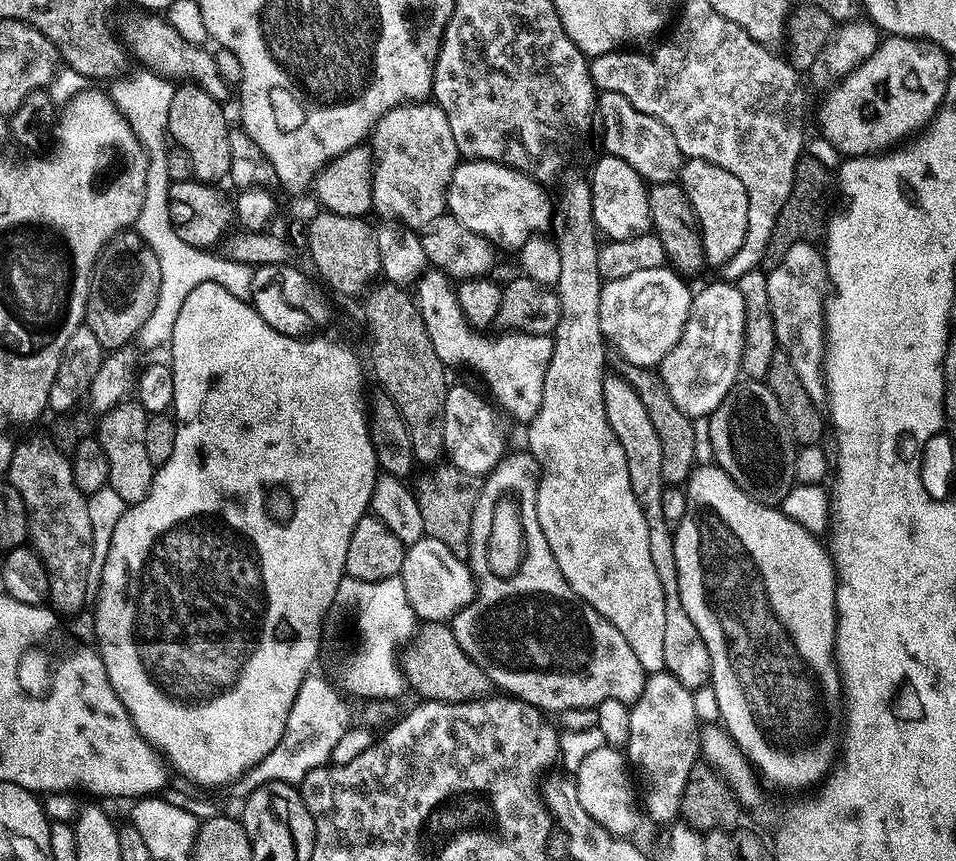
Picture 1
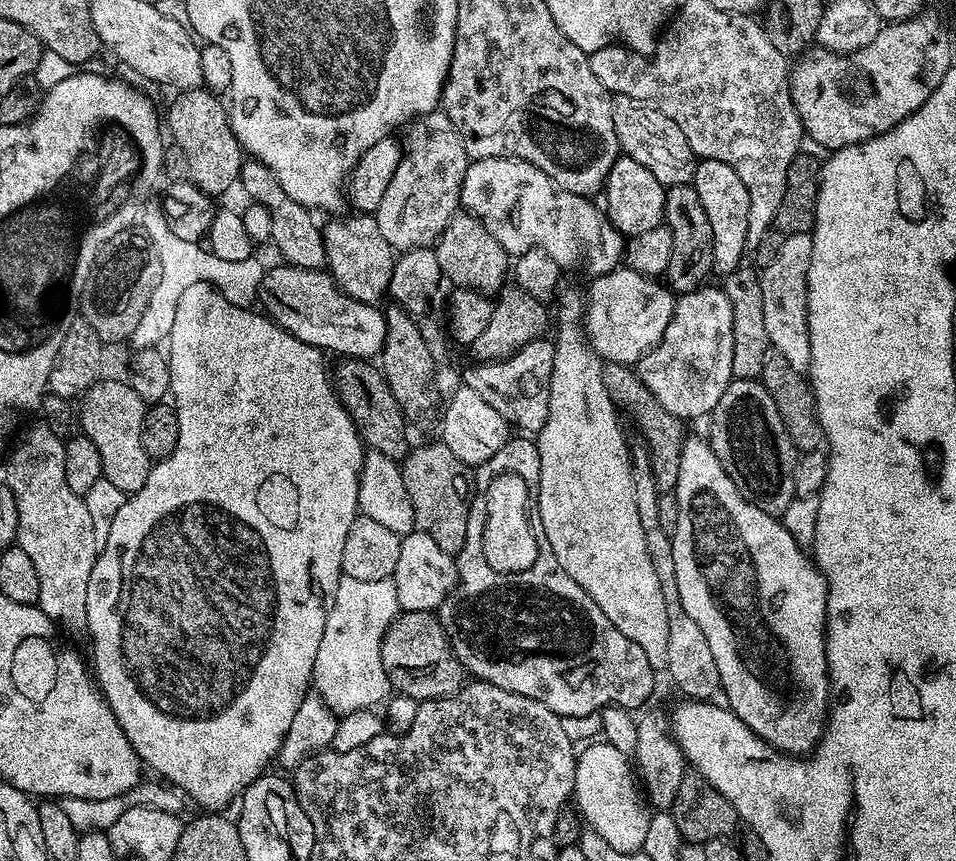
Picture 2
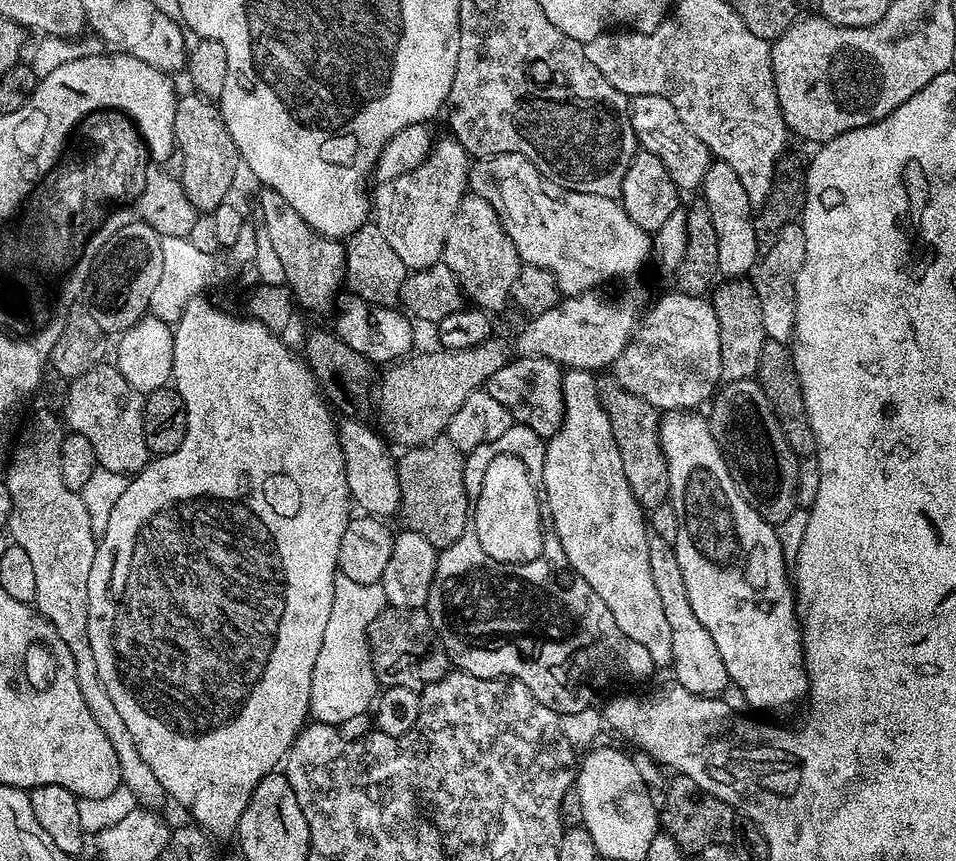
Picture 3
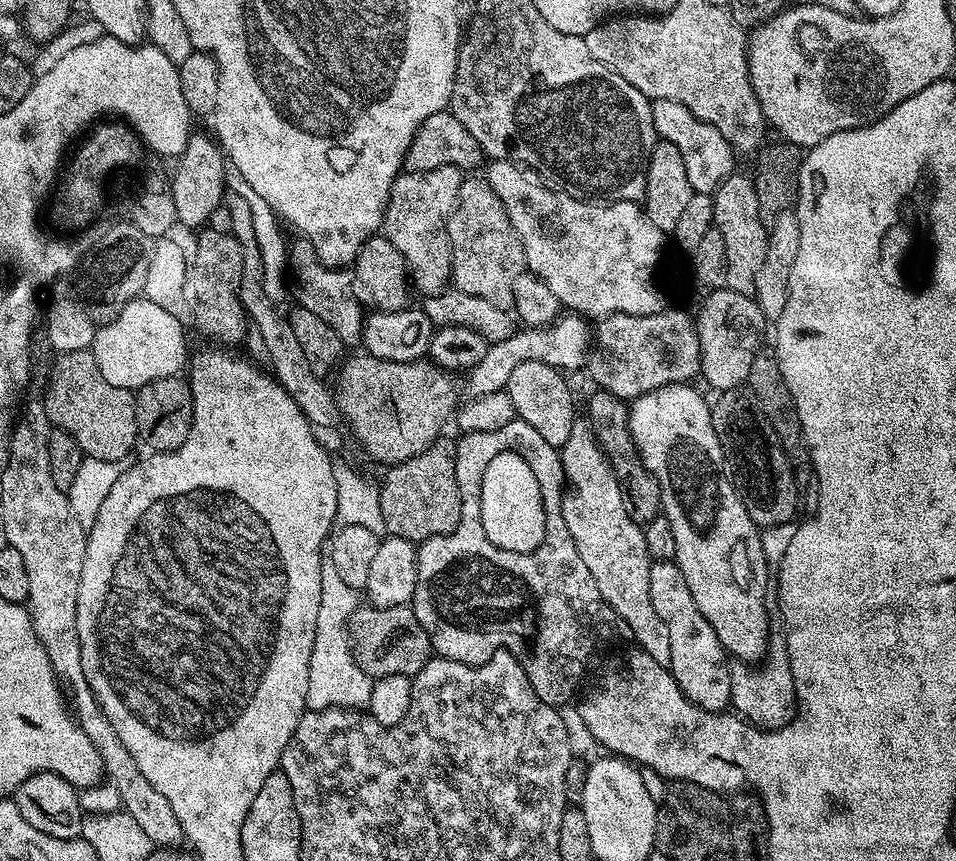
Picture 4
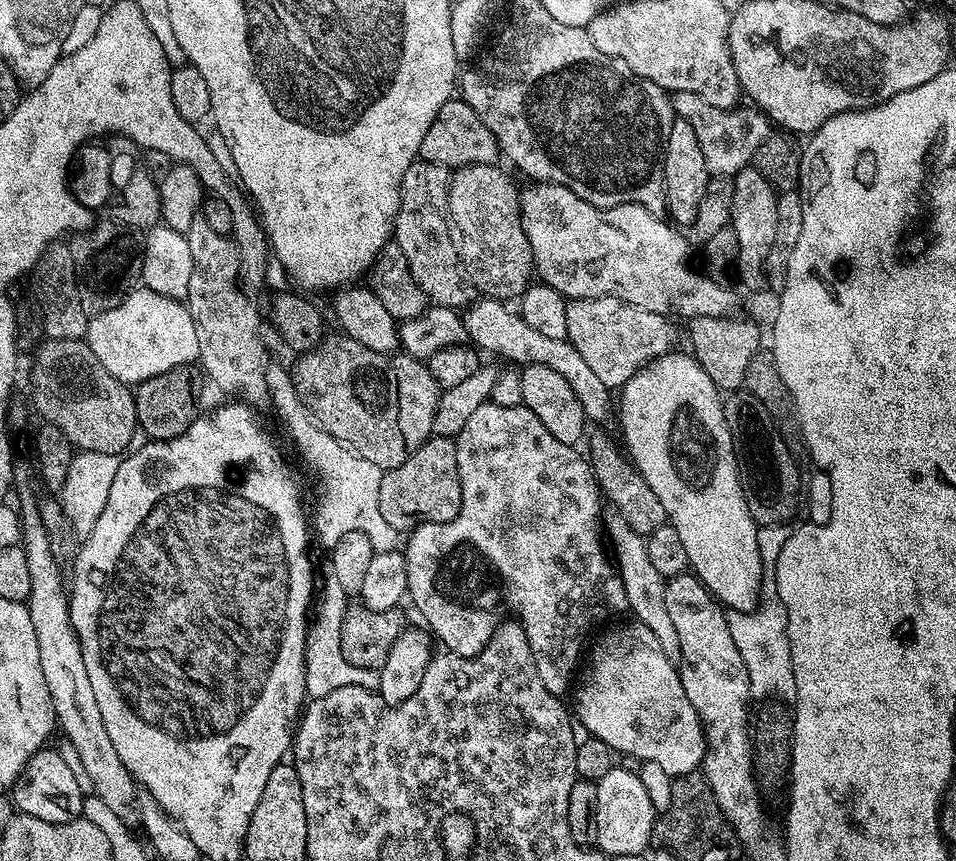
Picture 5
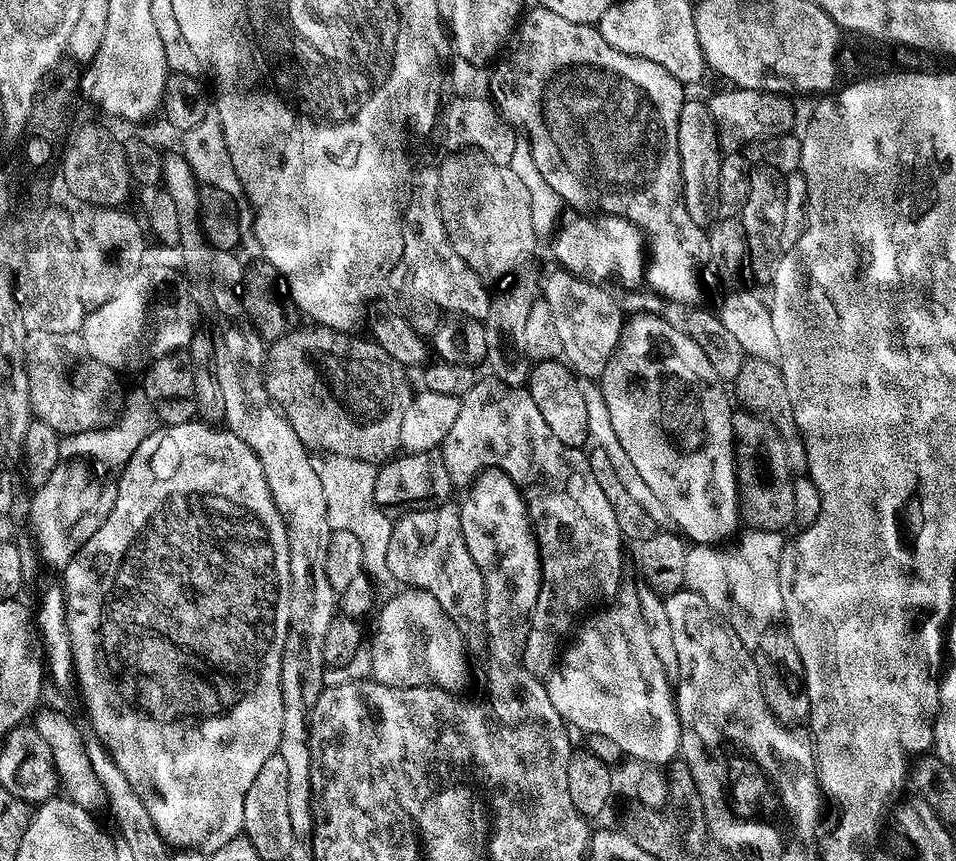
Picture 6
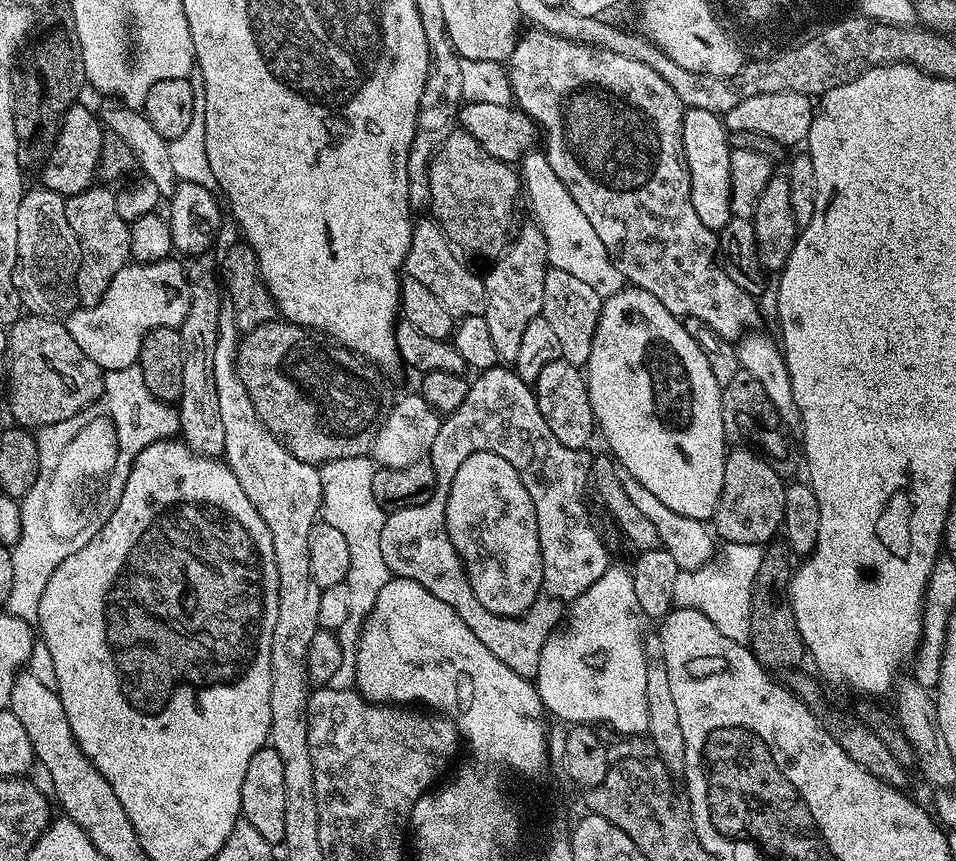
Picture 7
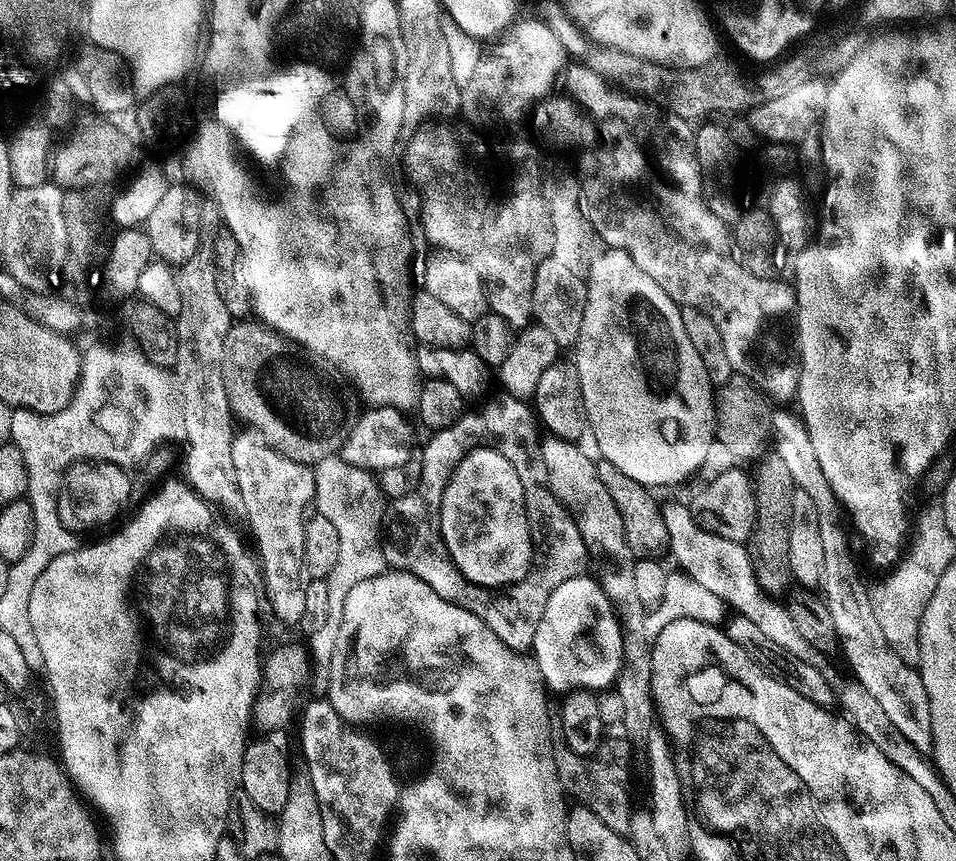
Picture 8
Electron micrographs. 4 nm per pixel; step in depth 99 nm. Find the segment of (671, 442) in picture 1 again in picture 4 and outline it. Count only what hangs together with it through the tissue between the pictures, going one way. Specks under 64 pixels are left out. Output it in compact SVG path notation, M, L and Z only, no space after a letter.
M596 390L596 393L588 400L586 422L592 427L592 432L596 435L596 440L604 452L604 457L608 459L618 478L620 488L624 491L624 504L628 508L629 514L634 517L637 524L643 526L654 517L661 515L660 487L650 474L650 470L646 470L646 466L634 446L634 438L630 434L628 425L628 409L629 405L614 394Z

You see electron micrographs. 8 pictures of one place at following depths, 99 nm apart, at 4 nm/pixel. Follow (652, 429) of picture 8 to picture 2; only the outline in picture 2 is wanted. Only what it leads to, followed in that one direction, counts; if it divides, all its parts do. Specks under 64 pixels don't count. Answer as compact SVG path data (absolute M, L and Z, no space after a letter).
M689 435L682 446L682 458L678 466L678 482L676 483L676 497L678 498L678 526L671 533L672 553L674 554L674 574L678 582L678 598L682 602L682 610L698 622L702 634L706 634L706 643L714 654L714 662L718 665L722 696L725 696L727 707L731 708L733 717L740 720L747 731L761 736L766 743L771 744L777 752L785 754L807 754L816 747L824 734L828 709L830 707L830 693L828 690L828 659L824 649L824 619L828 616L828 583L824 580L813 557L786 530L786 526L777 517L758 510L734 486L730 474L718 462L712 445L707 439Z

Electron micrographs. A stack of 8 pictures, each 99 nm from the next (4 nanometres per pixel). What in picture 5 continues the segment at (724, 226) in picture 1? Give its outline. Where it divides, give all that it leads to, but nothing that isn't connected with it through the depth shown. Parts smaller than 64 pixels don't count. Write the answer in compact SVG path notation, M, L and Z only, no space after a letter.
M755 166L744 168L731 177L732 182L732 218L730 227L738 237L735 275L752 292L769 291L768 272L764 269L770 246L774 246L774 234L778 234L778 206L775 188Z

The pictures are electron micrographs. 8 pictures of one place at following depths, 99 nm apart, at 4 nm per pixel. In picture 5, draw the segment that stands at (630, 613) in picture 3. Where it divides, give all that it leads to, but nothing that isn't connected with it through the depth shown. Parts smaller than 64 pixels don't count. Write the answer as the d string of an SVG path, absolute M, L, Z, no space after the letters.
M615 514L609 516L609 520L608 517L606 520L606 536L609 541L612 539L610 552L618 569L619 583L623 587L623 593L629 598L631 615L636 615L633 617L639 623L645 624L656 635L666 658L673 662L679 661L678 630L674 630L674 622L670 622L670 613L666 611L665 577L660 576L658 570L654 570L654 566L651 565L645 537L630 530L630 526L626 526L621 516Z

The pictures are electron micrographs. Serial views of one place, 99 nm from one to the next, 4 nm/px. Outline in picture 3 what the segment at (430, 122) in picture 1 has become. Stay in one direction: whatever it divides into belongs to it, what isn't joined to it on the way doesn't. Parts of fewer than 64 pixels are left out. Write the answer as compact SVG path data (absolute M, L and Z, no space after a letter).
M437 139L431 154L410 174L379 185L374 192L374 222L409 270L441 263L452 219L469 191L468 152L456 139L447 139Z

